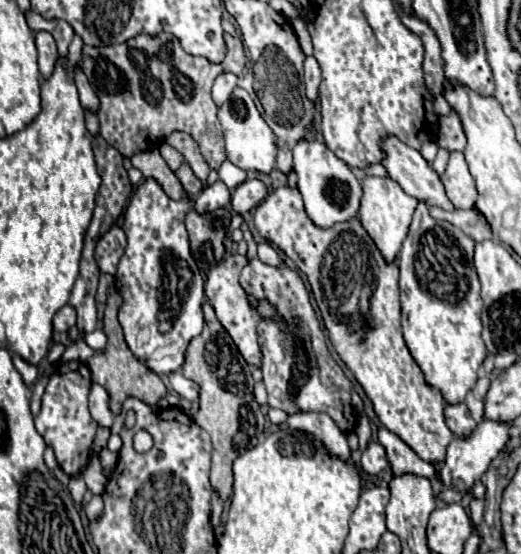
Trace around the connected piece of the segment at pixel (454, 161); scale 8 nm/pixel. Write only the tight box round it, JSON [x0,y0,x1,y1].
[442,152,476,210]

